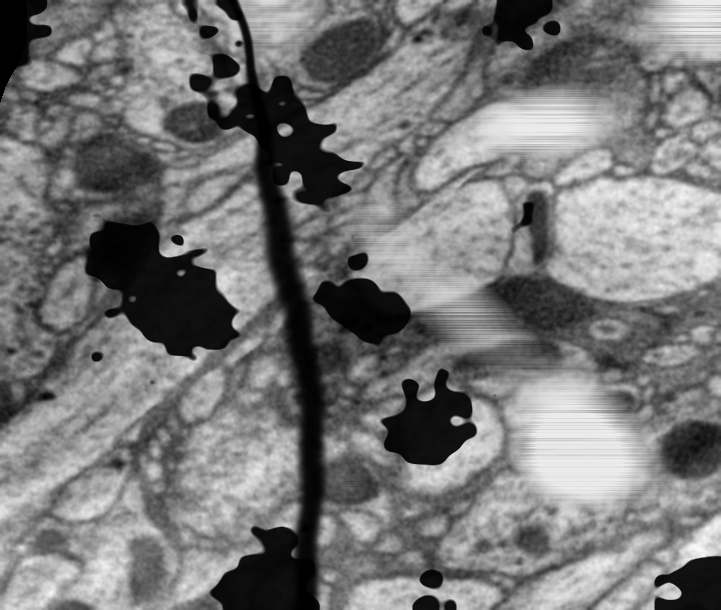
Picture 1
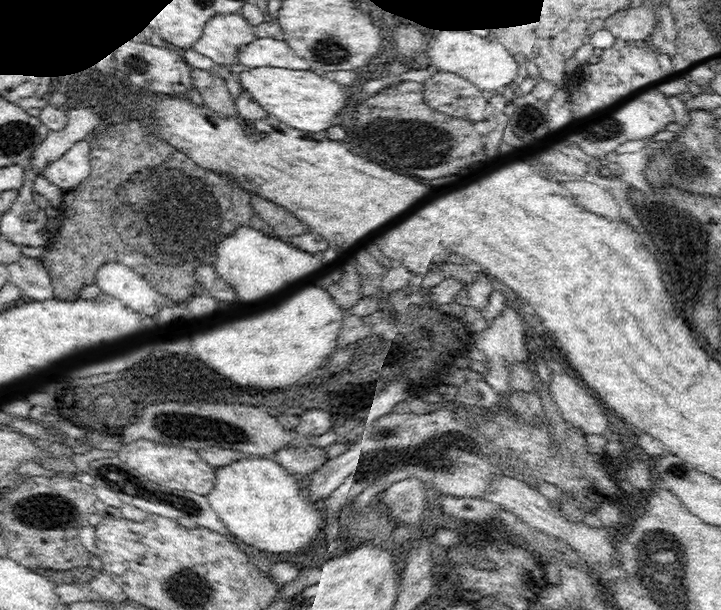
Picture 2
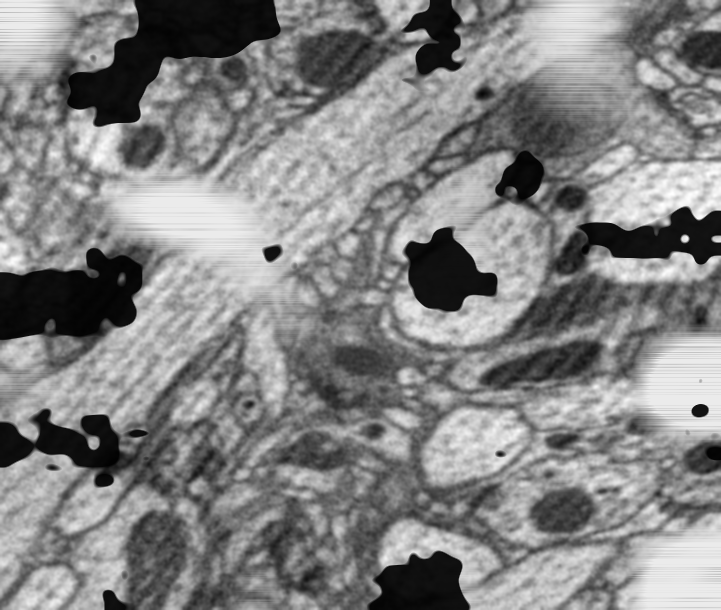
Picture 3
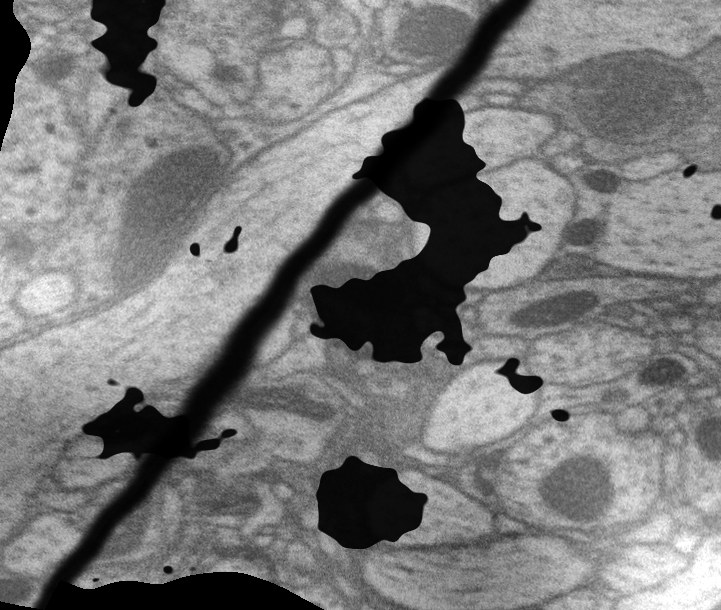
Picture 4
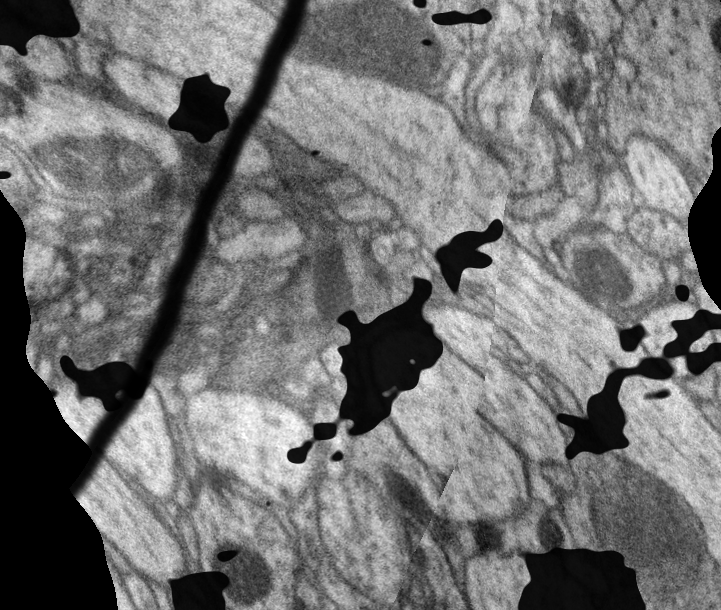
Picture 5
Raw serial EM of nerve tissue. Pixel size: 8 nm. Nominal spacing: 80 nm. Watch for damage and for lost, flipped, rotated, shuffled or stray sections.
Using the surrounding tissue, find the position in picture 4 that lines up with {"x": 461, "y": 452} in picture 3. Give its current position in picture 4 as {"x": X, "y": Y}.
{"x": 475, "y": 407}

